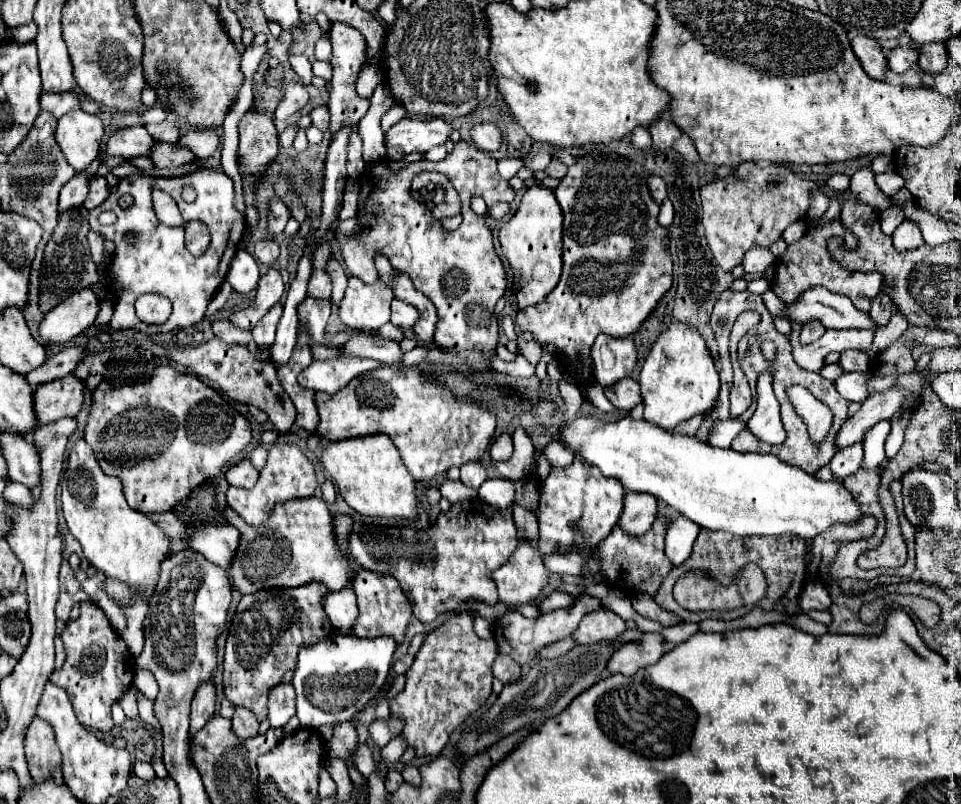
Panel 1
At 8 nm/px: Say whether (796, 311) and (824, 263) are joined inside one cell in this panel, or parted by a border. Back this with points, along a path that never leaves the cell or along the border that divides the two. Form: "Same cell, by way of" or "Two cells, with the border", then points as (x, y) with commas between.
Two cells, with the border (786, 303), (796, 300), (805, 290), (811, 289), (813, 286), (822, 286), (834, 293), (849, 297), (858, 309), (869, 312)

